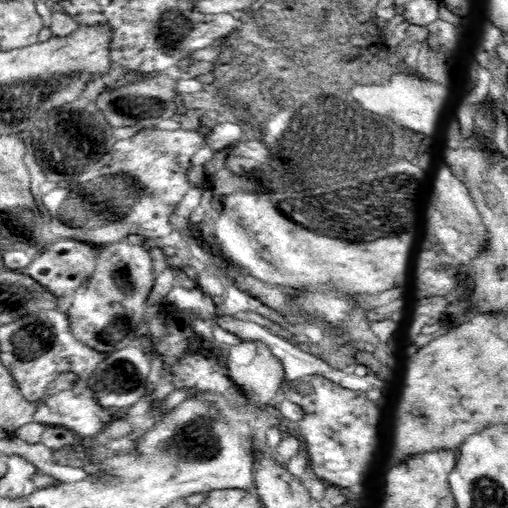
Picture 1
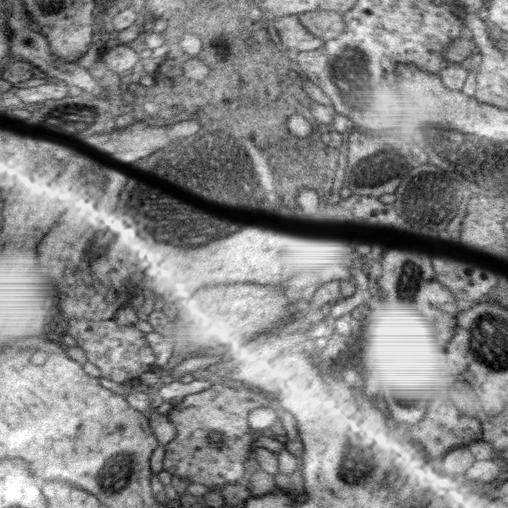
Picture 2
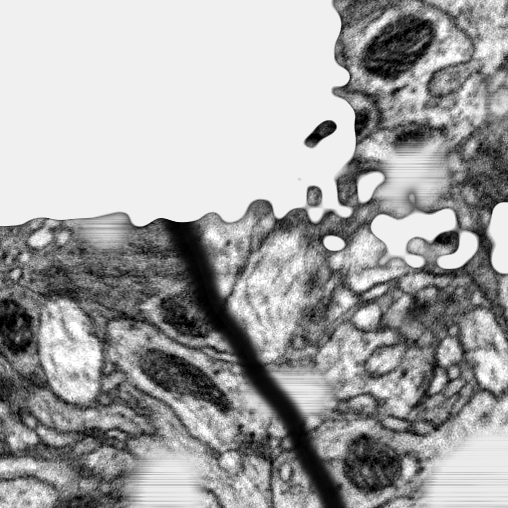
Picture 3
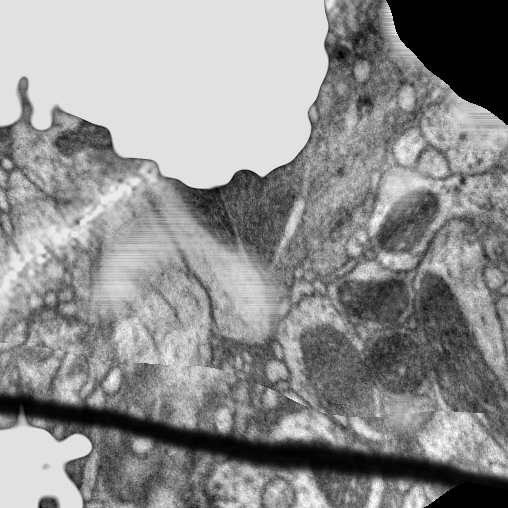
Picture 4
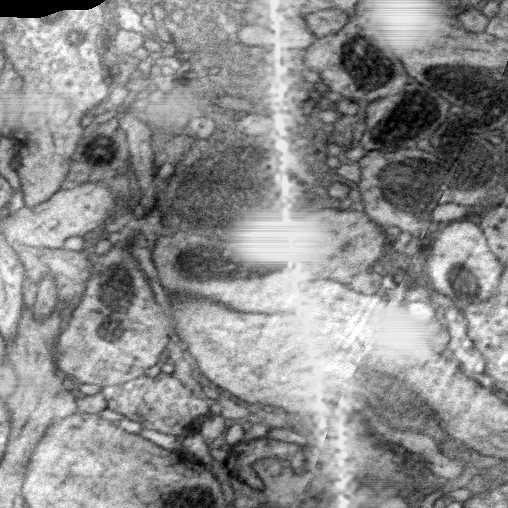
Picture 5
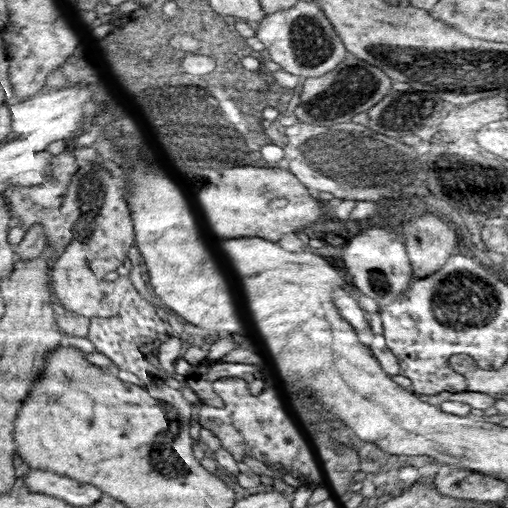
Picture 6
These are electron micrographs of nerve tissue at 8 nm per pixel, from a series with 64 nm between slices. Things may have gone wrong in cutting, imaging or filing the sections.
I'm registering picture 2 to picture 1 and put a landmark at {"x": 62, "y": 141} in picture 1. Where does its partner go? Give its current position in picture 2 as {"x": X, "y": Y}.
{"x": 437, "y": 198}

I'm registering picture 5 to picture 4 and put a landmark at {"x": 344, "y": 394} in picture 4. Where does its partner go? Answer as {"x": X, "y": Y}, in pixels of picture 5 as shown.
{"x": 465, "y": 165}

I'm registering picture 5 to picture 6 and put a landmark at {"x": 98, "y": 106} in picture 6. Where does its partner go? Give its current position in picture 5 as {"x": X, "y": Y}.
{"x": 108, "y": 205}

